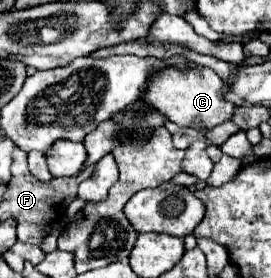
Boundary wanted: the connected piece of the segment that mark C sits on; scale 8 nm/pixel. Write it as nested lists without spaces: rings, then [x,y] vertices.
[[[210,68],[190,70],[190,74],[182,74],[180,70],[166,70],[166,74],[158,74],[154,82],[150,82],[150,90],[146,90],[146,102],[152,104],[156,110],[162,110],[166,118],[178,126],[192,128],[194,124],[210,130],[218,124],[224,124],[234,114],[234,104],[224,98],[230,92],[230,86],[222,82],[222,78]]]

